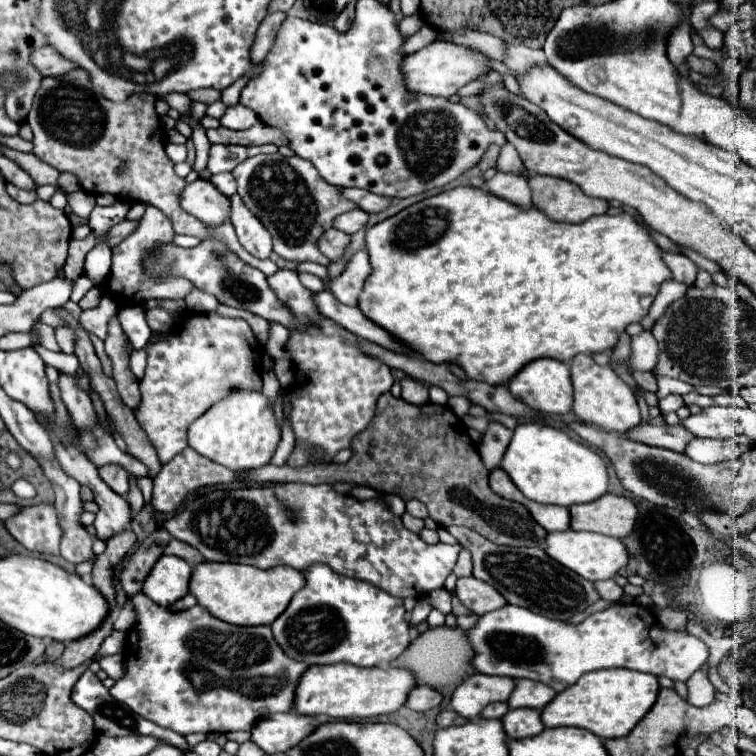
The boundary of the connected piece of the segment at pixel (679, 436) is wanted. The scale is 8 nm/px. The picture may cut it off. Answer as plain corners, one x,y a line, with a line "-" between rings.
640,424
634,430
628,430
624,434
626,438
634,442
644,442
650,446
664,446
676,452
684,452
694,434
686,430
682,424
676,426
652,426
652,424

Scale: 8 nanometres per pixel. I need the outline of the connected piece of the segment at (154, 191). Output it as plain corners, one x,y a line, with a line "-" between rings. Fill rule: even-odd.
72,70
60,78
44,78
26,118
34,132
32,154
60,172
74,174
80,180
80,186
92,196
108,192
124,202
152,204
166,214
176,234
188,234
200,240
206,240
208,236
218,238
232,248
240,260
262,270
266,276
272,276
278,266
272,260
260,260
244,252
228,220
218,228
208,228
180,208
178,194
186,182
176,176
174,162
164,152
166,138
154,102
156,96
138,94
122,104
110,104
110,100
104,100
104,96
92,88
88,74
80,70

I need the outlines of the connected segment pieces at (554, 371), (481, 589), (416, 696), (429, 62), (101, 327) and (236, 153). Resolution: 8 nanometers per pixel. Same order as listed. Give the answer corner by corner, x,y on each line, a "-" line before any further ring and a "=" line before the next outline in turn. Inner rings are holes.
534,360
528,364
528,368
522,368
510,382
508,390
514,398
522,400
530,408
542,411
546,414
566,414
572,410
572,400
574,400
574,388
570,380
570,366
558,360
=
474,576
458,578
456,596
468,610
472,610
478,616
482,616
484,612
498,610
506,604
504,596
500,596
500,592
496,592
496,588
492,588
490,584
484,584
482,580
476,580
=
418,686
410,692
408,696
408,702
406,706
412,708
412,710
430,710
430,708
436,708
440,702
442,702
442,694
430,686
=
436,40
436,42
428,44
426,48
404,56
400,70
402,70
404,86
406,86
408,92
450,98
464,84
472,82
474,78
480,78
488,70
488,66
486,66
486,56
484,54
474,52
470,48
464,48
464,46
444,42
444,40
=
102,296
100,304
92,310
86,310
82,312
80,316
80,324
84,330
96,334
98,338
104,340
106,336
106,326
108,326
108,320
118,312
118,304
112,304
112,298
110,296
=
214,144
210,148
210,158
208,158
208,170
212,174
218,172
232,172
240,162
244,162
250,156
256,154
270,154
278,152
278,146
274,144
264,144
264,146
224,146
224,144

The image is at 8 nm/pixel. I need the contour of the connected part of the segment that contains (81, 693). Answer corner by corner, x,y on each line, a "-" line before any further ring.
86,670
80,680
76,682
76,686
72,688
72,700
76,706
80,706
82,710
86,710
92,718
94,718
94,728
100,732
100,734
106,734
106,736
130,736
130,734
140,734
140,736
152,736
164,744
170,744
170,746
176,746
180,750
190,750
190,744
186,742
186,738
182,734
176,734
168,728
160,728
156,726
154,722
138,716
136,712
132,712
128,706
120,704
118,700
114,700
110,696
110,692
102,686
102,682
96,678
94,672

